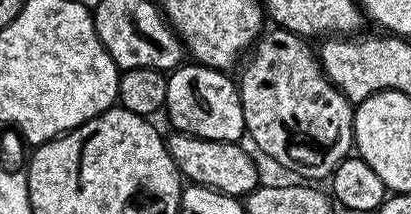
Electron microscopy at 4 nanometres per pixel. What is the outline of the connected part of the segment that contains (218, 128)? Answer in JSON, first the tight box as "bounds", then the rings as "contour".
{"bounds":[164,61,246,143],"contour":[[[196,61],[168,72],[167,101],[164,114],[169,114],[169,123],[174,132],[192,135],[195,139],[210,139],[224,143],[236,143],[246,134],[243,121],[243,105],[238,84],[228,78],[226,72],[215,67],[203,67]]]}

